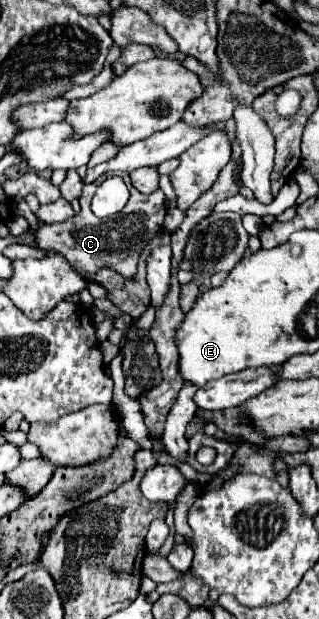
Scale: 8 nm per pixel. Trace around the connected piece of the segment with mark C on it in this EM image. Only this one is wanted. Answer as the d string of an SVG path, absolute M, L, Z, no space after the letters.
M120 172L116 174L120 178L124 178L124 182L128 184L130 190L130 200L126 204L126 208L108 218L106 222L96 218L90 210L90 200L94 196L94 190L98 184L102 184L104 176L100 176L96 182L84 186L84 194L80 196L80 214L76 214L72 220L68 222L58 222L58 224L42 224L36 232L34 232L34 246L40 250L48 250L48 252L60 252L64 254L64 258L68 258L68 262L74 268L80 268L88 274L96 274L96 270L108 266L110 270L116 270L118 274L122 274L124 278L134 278L136 276L136 264L138 264L138 256L142 252L142 248L160 232L164 216L166 216L166 196L162 194L162 190L156 190L152 194L142 194L138 192L132 184L128 174Z

